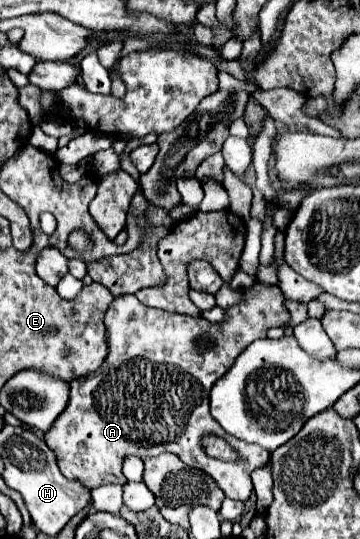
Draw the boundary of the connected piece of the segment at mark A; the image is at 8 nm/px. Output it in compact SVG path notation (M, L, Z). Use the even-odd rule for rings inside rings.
M255 283L245 289L241 303L227 307L225 319L221 323L209 323L201 317L177 315L147 307L134 294L117 297L104 317L109 341L109 355L105 363L95 373L71 381L69 405L55 421L53 429L45 435L49 449L55 453L59 469L63 469L69 479L79 479L87 489L95 489L103 483L125 485L121 465L127 455L139 455L141 459L147 459L167 451L177 455L191 469L199 469L213 477L213 481L217 481L227 497L239 501L249 499L249 495L253 493L251 471L267 465L271 453L259 445L249 445L231 435L229 439L225 439L225 431L217 425L217 421L213 421L209 413L209 391L213 383L229 371L229 367L249 343L253 343L255 339L263 339L271 327L281 327L285 325L285 321L289 321L289 313L283 307L281 289L263 283ZM197 337L205 337L205 351L195 343ZM203 435L217 435L225 439L239 455L237 461L221 461L209 457L201 445Z

